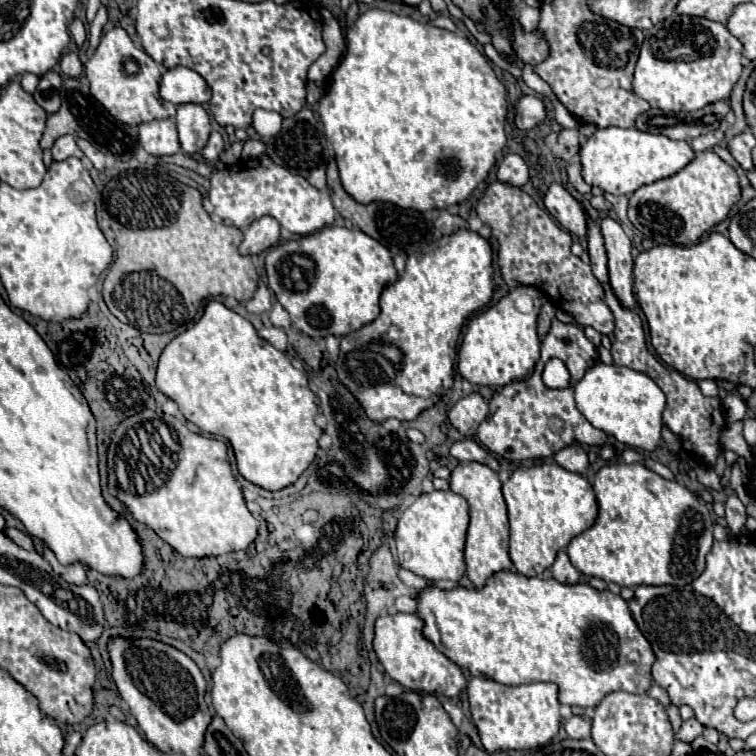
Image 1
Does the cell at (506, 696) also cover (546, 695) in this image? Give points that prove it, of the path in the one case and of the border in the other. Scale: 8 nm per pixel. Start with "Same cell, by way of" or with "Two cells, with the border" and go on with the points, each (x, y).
Same cell, by way of (533, 690)

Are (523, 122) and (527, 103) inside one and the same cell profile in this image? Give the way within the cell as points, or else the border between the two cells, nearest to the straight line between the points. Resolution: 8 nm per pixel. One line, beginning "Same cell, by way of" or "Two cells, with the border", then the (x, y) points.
Same cell, by way of (525, 113)

